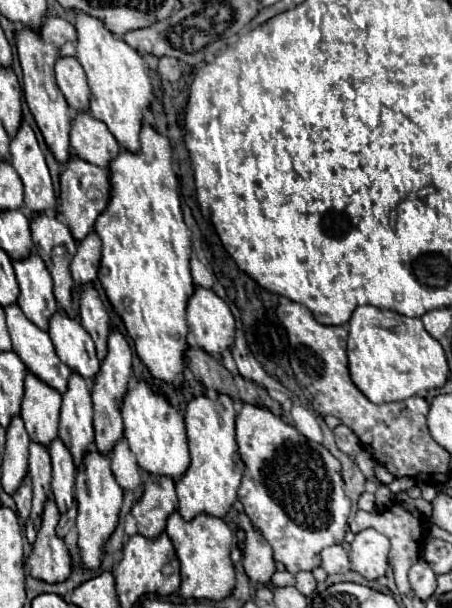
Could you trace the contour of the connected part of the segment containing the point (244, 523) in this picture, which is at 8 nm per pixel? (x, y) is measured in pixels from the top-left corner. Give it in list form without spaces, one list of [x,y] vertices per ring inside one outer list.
[[[238,512],[234,516],[234,522],[236,522],[236,528],[244,530],[244,534],[246,534],[242,556],[244,556],[244,570],[248,574],[248,578],[252,582],[268,584],[270,576],[276,570],[270,544],[262,538],[260,530],[250,522],[250,518],[244,512]]]

